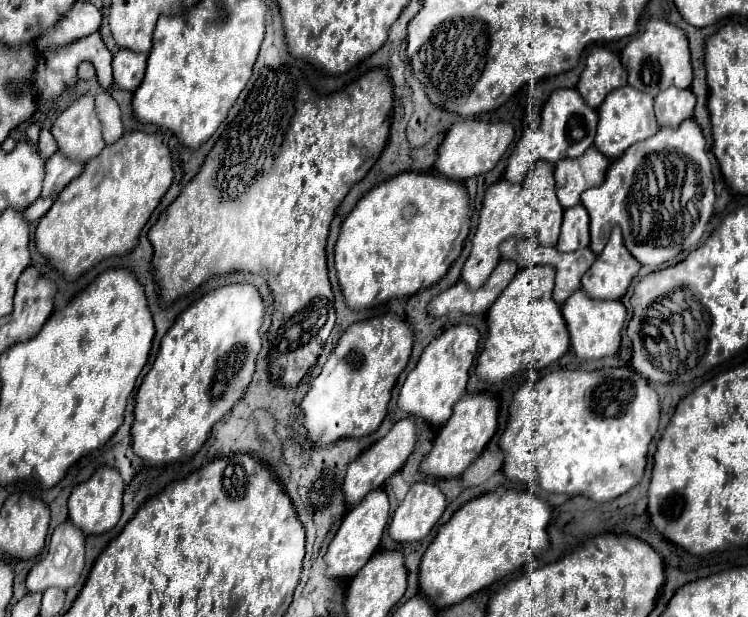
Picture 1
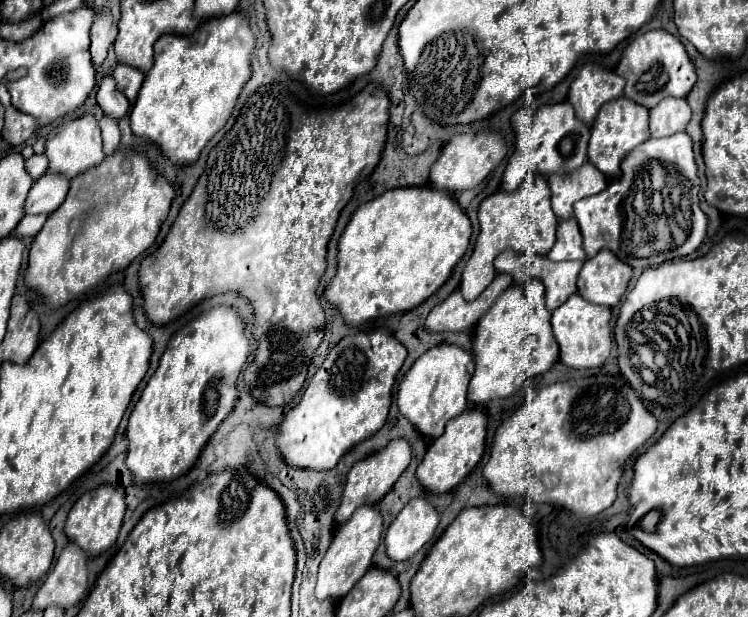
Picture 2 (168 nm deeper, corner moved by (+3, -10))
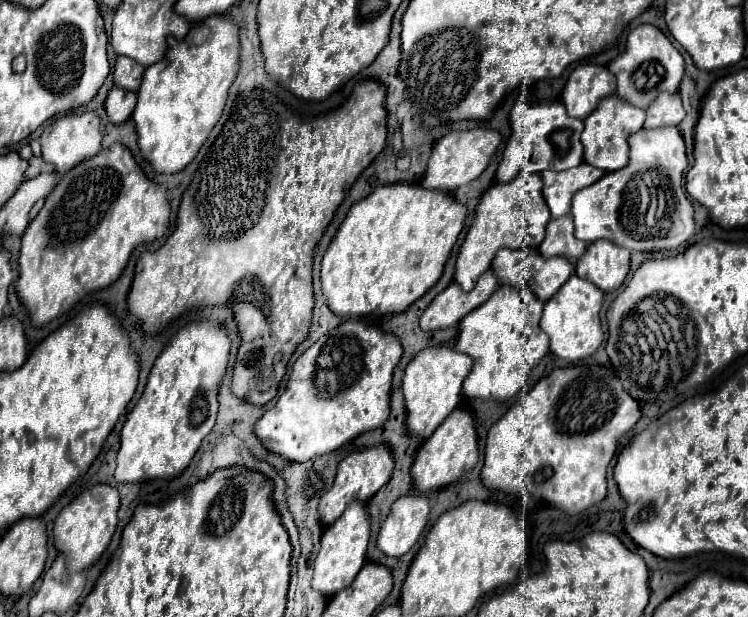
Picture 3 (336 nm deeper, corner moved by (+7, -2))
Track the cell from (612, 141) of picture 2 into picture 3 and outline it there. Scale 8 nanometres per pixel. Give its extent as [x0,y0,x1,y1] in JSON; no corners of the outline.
[581,95,645,171]

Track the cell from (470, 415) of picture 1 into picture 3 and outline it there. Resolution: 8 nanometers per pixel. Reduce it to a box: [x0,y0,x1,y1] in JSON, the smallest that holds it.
[411,409,479,491]

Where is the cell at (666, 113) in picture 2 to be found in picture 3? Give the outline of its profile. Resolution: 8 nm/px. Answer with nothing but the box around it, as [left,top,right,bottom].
[645,93,685,129]

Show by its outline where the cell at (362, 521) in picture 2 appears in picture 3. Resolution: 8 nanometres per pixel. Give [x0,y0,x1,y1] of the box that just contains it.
[313,501,369,597]

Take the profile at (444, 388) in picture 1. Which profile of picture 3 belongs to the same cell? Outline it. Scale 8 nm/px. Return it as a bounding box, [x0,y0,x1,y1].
[401,345,473,439]

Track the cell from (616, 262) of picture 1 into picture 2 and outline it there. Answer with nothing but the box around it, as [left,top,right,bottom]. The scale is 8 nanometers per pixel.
[579,251,631,307]

